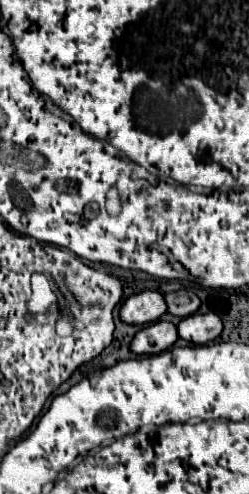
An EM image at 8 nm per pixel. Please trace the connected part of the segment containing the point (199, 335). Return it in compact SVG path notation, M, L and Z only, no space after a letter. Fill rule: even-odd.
M209 312L209 314L193 314L193 316L183 318L179 322L177 330L179 330L179 336L183 340L187 340L187 342L207 344L207 342L215 340L221 334L223 322L221 322L221 318L215 312Z

